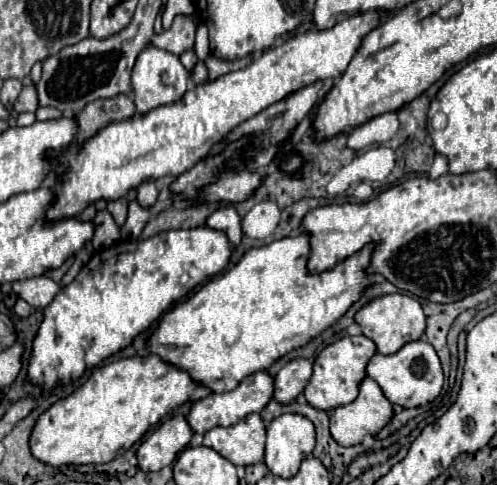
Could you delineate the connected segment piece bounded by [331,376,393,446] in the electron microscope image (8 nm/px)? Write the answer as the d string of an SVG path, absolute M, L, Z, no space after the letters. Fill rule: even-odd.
M365 376L363 382L359 384L359 396L351 404L339 406L331 412L331 436L337 444L355 446L355 444L361 444L367 434L375 436L391 418L393 418L391 402L385 398L379 384L375 380L371 380L369 376Z

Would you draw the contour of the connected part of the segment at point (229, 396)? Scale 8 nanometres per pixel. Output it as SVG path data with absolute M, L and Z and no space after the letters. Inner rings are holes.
M255 372L251 376L247 376L235 390L225 392L225 394L209 394L201 400L197 400L187 416L189 426L193 428L195 434L205 434L207 430L215 428L215 426L231 426L237 424L239 420L243 420L247 414L253 412L261 412L261 408L273 398L273 378L267 372Z

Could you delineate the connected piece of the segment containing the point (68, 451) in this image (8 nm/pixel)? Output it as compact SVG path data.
M145 356L145 358L121 358L115 362L109 362L101 368L95 368L85 384L81 384L73 394L59 398L55 404L51 404L35 422L29 446L31 454L49 466L65 466L65 464L105 464L113 458L121 456L125 450L129 450L137 440L141 440L151 426L157 426L161 418L165 418L171 410L187 402L189 394L195 390L195 382L191 376L167 362L163 362L159 356Z

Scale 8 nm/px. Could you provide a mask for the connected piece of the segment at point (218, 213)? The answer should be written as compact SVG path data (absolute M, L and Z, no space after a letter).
M221 206L219 210L215 210L207 220L205 220L207 228L215 228L227 234L231 244L239 244L241 242L241 218L235 212L233 206Z

